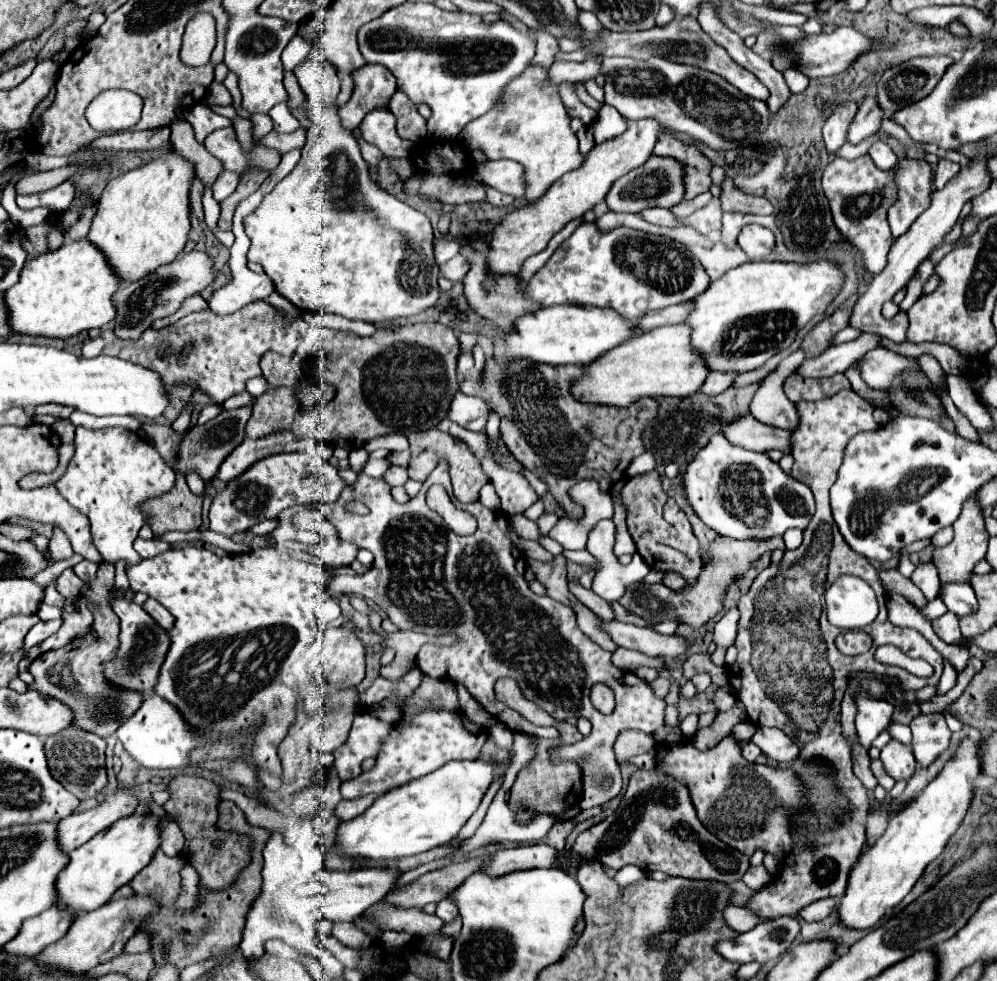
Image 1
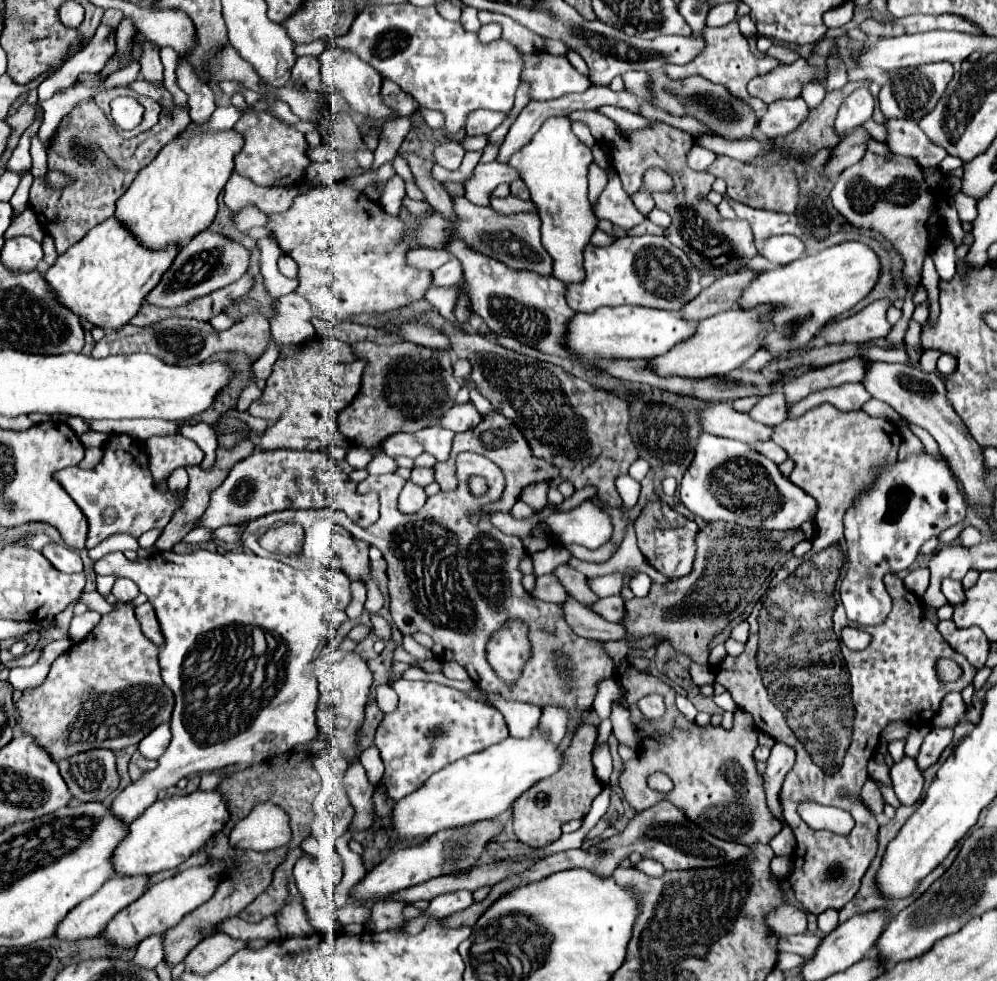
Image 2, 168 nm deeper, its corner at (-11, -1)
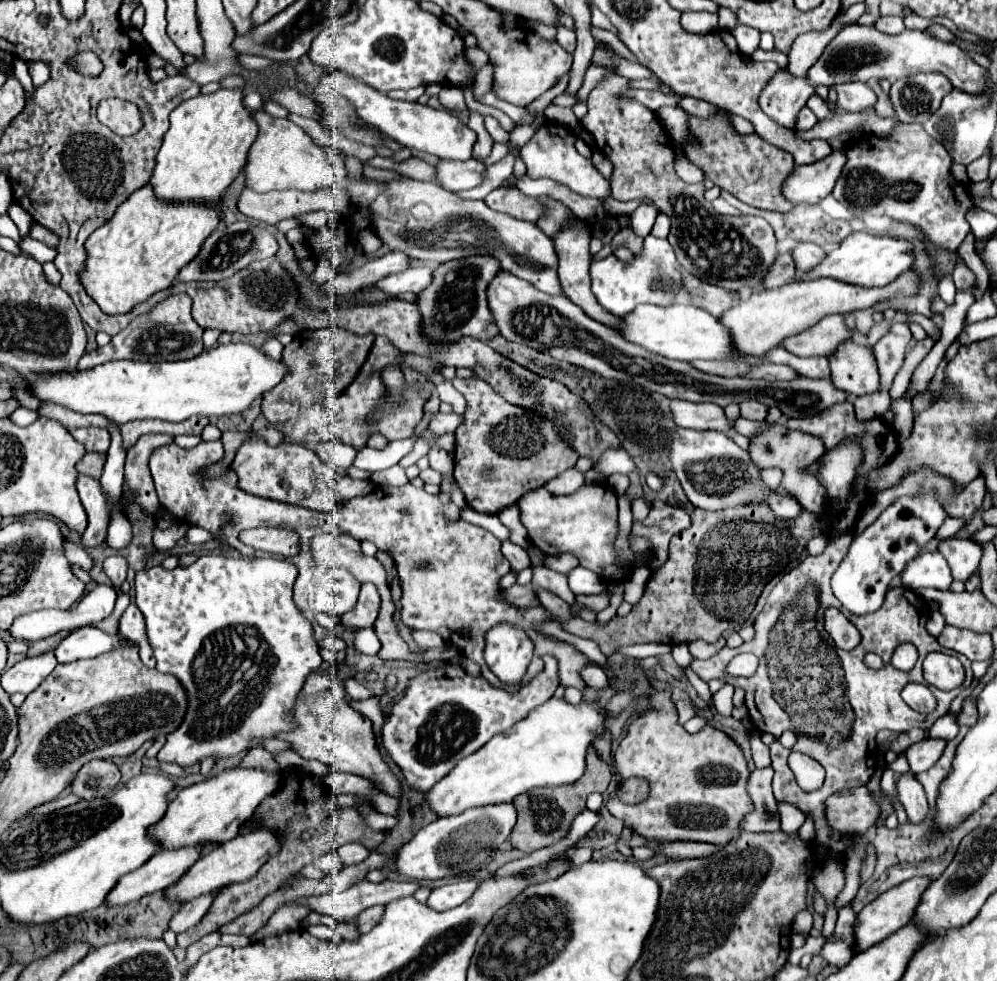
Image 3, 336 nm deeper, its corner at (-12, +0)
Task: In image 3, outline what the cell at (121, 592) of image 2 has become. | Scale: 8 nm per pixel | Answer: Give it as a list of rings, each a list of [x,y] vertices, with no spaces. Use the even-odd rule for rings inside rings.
[[[112,555],[104,561],[104,573],[112,579],[114,585],[122,585],[126,581],[126,571],[128,571],[128,561],[120,555]]]

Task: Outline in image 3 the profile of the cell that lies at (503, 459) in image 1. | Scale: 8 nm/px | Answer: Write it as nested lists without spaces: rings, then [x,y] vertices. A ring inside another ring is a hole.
[[[456,377],[452,385],[468,401],[464,423],[456,429],[454,449],[454,477],[466,495],[468,507],[490,515],[500,513],[504,507],[514,505],[524,493],[542,487],[570,465],[576,465],[576,451],[572,451],[560,431],[552,427],[552,419],[544,419],[542,415],[524,411],[520,405],[508,403],[482,379]]]

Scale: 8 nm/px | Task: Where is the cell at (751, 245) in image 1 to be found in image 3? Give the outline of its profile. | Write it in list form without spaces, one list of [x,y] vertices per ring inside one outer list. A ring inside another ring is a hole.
[[[800,243],[796,249],[792,249],[792,257],[794,257],[800,273],[806,273],[812,267],[816,267],[816,263],[820,263],[824,259],[824,255],[826,253],[822,251],[822,247],[818,247],[814,243]]]

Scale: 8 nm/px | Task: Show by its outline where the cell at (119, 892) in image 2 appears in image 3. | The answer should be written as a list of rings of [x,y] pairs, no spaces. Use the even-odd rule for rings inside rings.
[[[204,845],[180,847],[176,851],[162,849],[140,869],[124,875],[108,895],[106,903],[112,907],[128,905],[138,901],[142,895],[170,887],[176,879],[180,879],[180,875],[184,875],[184,871],[188,871],[188,867],[192,867],[192,863],[196,863],[196,859],[202,857],[202,851]]]

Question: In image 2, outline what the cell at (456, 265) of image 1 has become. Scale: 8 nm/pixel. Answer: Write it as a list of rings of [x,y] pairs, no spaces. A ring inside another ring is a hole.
[[[451,258],[447,264],[443,264],[441,268],[437,268],[433,272],[433,280],[435,280],[435,286],[461,284],[461,280],[463,280],[463,268],[461,268],[459,260]]]

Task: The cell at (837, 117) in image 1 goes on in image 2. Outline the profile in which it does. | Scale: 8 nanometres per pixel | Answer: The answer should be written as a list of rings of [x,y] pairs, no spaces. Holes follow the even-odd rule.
[[[859,88],[851,92],[839,108],[835,130],[841,138],[845,138],[853,128],[861,126],[873,114],[873,96],[867,88]]]

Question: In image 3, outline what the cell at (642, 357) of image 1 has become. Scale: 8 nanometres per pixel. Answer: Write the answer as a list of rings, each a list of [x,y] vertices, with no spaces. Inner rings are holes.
[[[906,271],[900,277],[896,277],[892,283],[888,283],[886,287],[872,287],[872,289],[856,287],[850,283],[840,283],[828,277],[820,277],[812,281],[794,281],[778,289],[754,291],[750,297],[742,299],[736,307],[732,307],[732,311],[726,311],[720,323],[732,331],[734,345],[738,351],[742,351],[744,355],[760,357],[768,353],[770,349],[778,347],[780,341],[786,339],[788,335],[806,331],[808,327],[816,325],[826,315],[834,315],[834,313],[844,315],[844,313],[852,313],[858,309],[868,309],[868,307],[874,307],[876,303],[890,301],[898,295],[904,295],[904,297],[916,295],[918,289],[920,289],[920,279],[916,271]]]

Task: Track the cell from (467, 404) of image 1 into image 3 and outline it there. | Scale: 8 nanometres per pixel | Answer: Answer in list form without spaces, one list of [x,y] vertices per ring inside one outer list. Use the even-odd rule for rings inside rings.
[[[438,413],[436,417],[432,417],[428,429],[436,435],[444,435],[444,433],[452,433],[456,431],[456,427],[462,423],[464,419],[456,413]]]

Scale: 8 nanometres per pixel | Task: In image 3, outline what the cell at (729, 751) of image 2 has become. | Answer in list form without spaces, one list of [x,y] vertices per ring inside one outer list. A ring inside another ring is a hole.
[[[658,691],[654,697],[650,697],[650,705],[654,707],[654,711],[648,711],[630,723],[628,735],[618,745],[614,757],[616,771],[622,775],[622,779],[642,777],[650,783],[650,797],[638,805],[626,805],[616,797],[616,793],[612,793],[606,803],[608,811],[614,817],[622,819],[624,827],[632,829],[634,833],[642,835],[648,841],[656,843],[698,841],[698,843],[726,845],[732,839],[732,835],[738,835],[742,817],[748,811],[752,811],[752,801],[746,793],[750,771],[740,747],[726,733],[710,725],[706,725],[696,735],[686,733],[684,727],[678,725],[678,713],[668,691]]]

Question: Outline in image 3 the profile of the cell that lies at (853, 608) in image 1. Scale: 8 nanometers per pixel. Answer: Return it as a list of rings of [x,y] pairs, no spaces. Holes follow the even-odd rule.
[[[934,493],[900,497],[894,501],[870,527],[866,527],[860,535],[854,535],[848,555],[832,577],[832,591],[838,601],[854,615],[878,611],[884,603],[892,577],[900,575],[904,565],[922,551],[922,547],[936,535],[944,519],[946,511],[936,501]]]

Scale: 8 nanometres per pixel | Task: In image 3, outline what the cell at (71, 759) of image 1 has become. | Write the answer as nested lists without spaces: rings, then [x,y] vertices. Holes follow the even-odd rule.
[[[112,761],[86,763],[72,781],[72,793],[82,799],[106,797],[120,783],[120,771]]]

